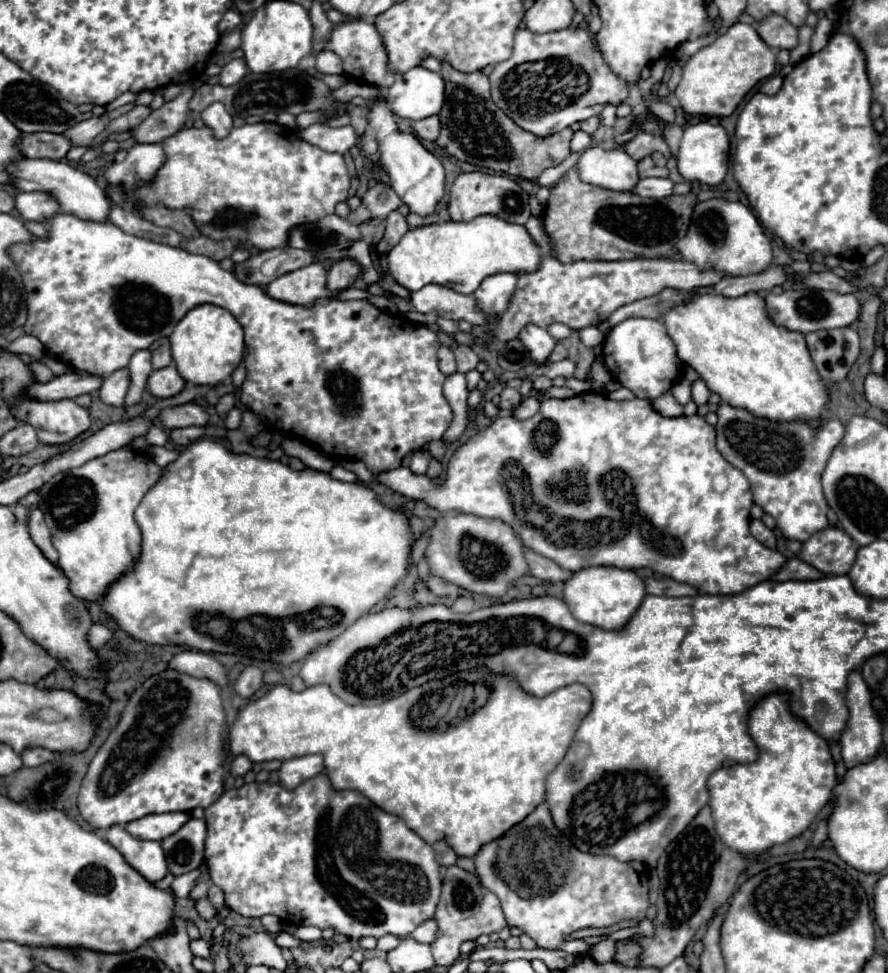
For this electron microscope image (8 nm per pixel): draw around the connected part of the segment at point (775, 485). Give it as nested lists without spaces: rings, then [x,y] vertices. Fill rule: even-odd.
[[[721,403],[717,409],[717,449],[733,467],[743,471],[751,483],[753,501],[773,515],[781,533],[789,539],[807,541],[813,533],[825,529],[827,501],[823,497],[821,473],[831,457],[835,445],[839,445],[845,427],[839,419],[825,419],[823,427],[813,429],[807,423],[797,421],[771,421],[751,415],[745,409]]]

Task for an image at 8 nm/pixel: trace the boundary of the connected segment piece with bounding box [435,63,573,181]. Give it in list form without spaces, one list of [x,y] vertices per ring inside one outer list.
[[[443,63],[443,81],[445,81],[445,105],[439,113],[441,133],[435,139],[439,147],[443,147],[449,155],[459,161],[467,161],[485,169],[501,171],[511,177],[523,177],[535,181],[539,173],[549,167],[559,165],[569,157],[571,143],[571,127],[539,139],[533,133],[517,127],[491,99],[489,95],[489,79],[481,73],[459,73],[451,65]]]

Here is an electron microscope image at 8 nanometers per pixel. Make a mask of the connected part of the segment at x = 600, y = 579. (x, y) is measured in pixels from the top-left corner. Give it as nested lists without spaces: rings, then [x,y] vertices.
[[[585,567],[573,573],[573,577],[565,583],[563,601],[581,623],[595,625],[599,629],[623,629],[635,609],[639,609],[645,595],[645,585],[635,571],[617,567]]]

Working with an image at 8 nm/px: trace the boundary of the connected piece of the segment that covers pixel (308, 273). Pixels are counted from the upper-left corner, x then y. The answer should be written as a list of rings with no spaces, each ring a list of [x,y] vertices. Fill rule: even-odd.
[[[311,263],[297,271],[285,273],[267,285],[267,295],[289,305],[313,305],[319,297],[327,297],[327,271],[321,263]]]

